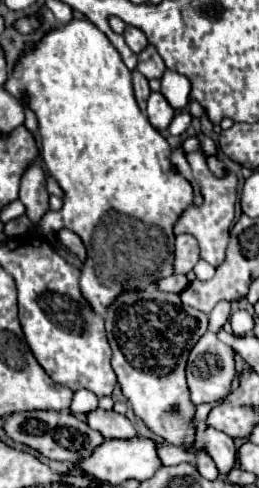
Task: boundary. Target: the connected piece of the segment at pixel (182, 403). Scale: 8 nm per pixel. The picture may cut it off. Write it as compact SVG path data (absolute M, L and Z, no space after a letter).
M147 289L141 293L123 293L105 313L105 329L109 345L113 349L113 369L117 373L123 395L131 403L135 415L147 425L147 429L153 435L165 439L171 445L183 447L189 453L195 453L197 421L195 421L195 405L189 397L191 393L185 379L185 365L193 345L207 331L207 313L197 309L185 309L185 305L181 305L179 301L179 295L175 293Z

